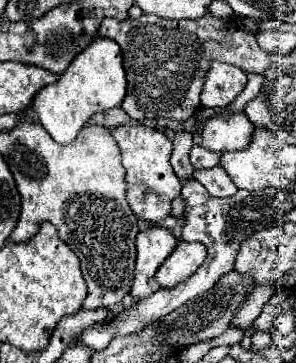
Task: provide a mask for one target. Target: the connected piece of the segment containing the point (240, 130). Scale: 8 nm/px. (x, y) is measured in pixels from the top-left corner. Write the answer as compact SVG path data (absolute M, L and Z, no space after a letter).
M243 112L213 116L203 126L201 146L213 152L231 152L247 148L253 128L255 126Z

